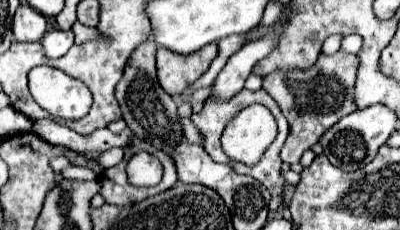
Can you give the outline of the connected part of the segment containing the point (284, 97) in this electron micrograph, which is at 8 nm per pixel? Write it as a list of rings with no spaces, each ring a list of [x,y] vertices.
[[[342,49],[334,55],[320,53],[318,61],[308,69],[278,69],[262,77],[262,87],[278,103],[290,125],[290,135],[282,147],[282,163],[298,163],[302,153],[318,143],[320,135],[338,123],[342,117],[356,111],[354,85],[358,73],[358,55],[344,53]]]

